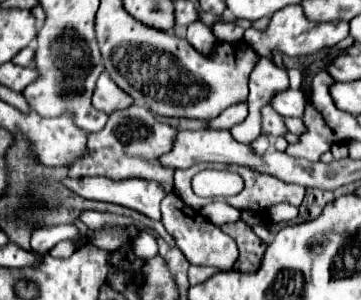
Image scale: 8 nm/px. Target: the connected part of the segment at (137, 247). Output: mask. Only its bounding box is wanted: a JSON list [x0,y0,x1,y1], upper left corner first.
[131,233,158,259]

